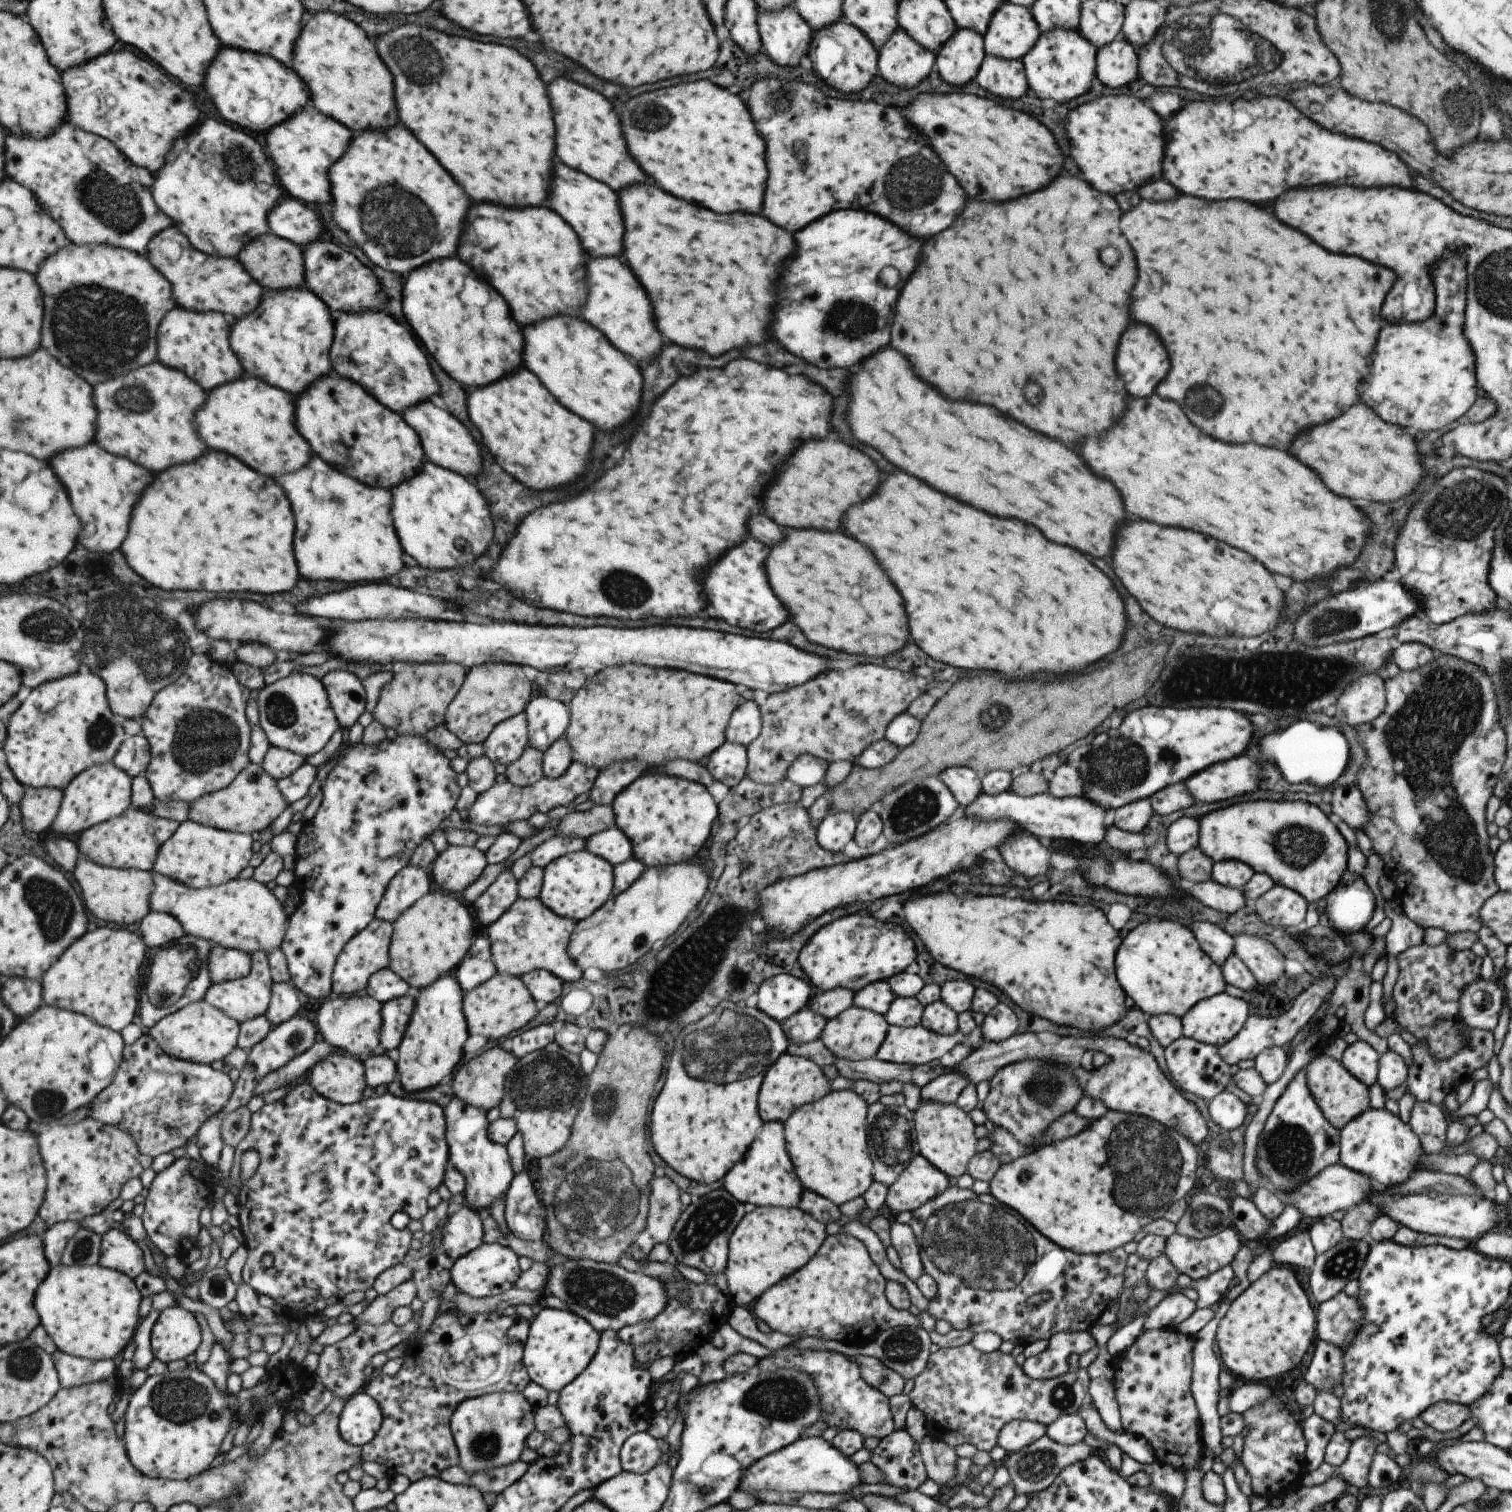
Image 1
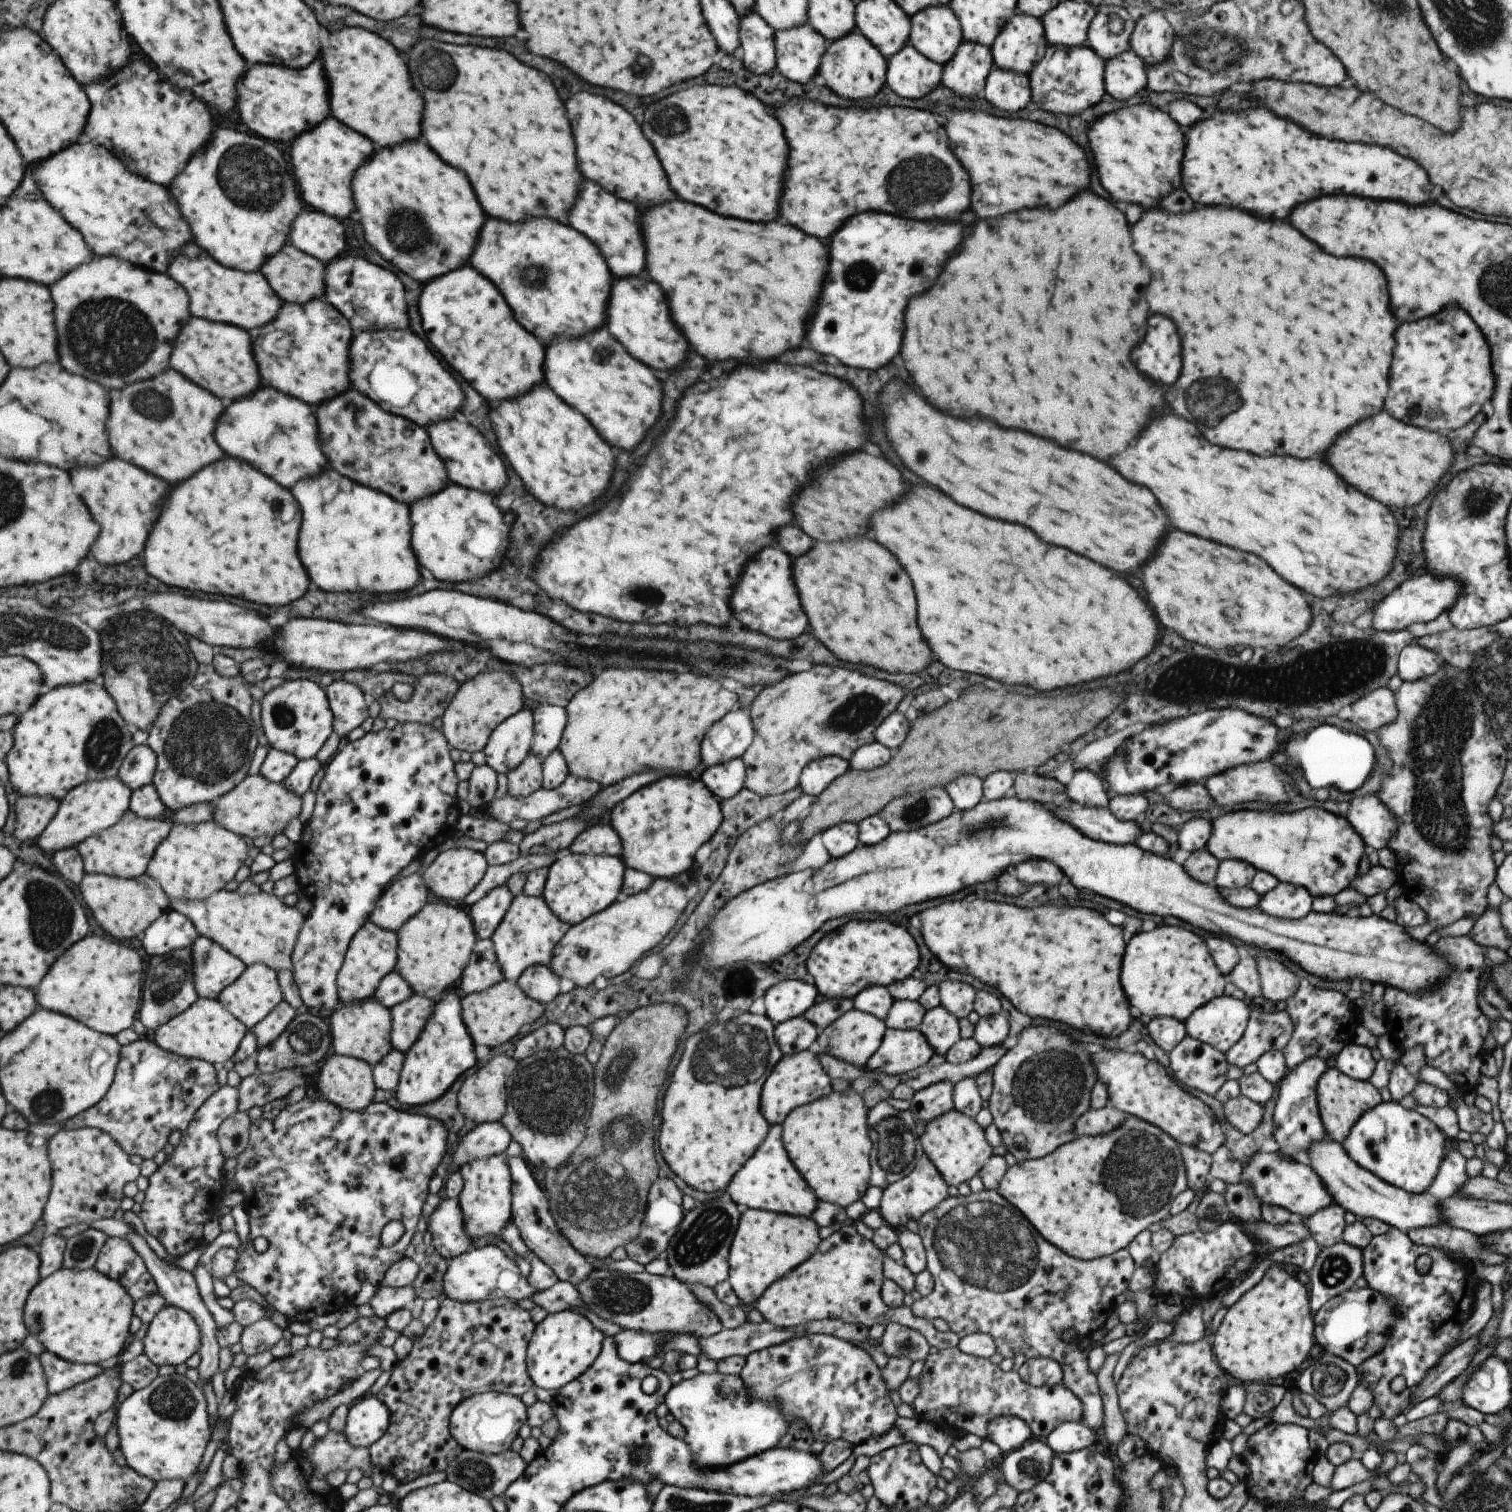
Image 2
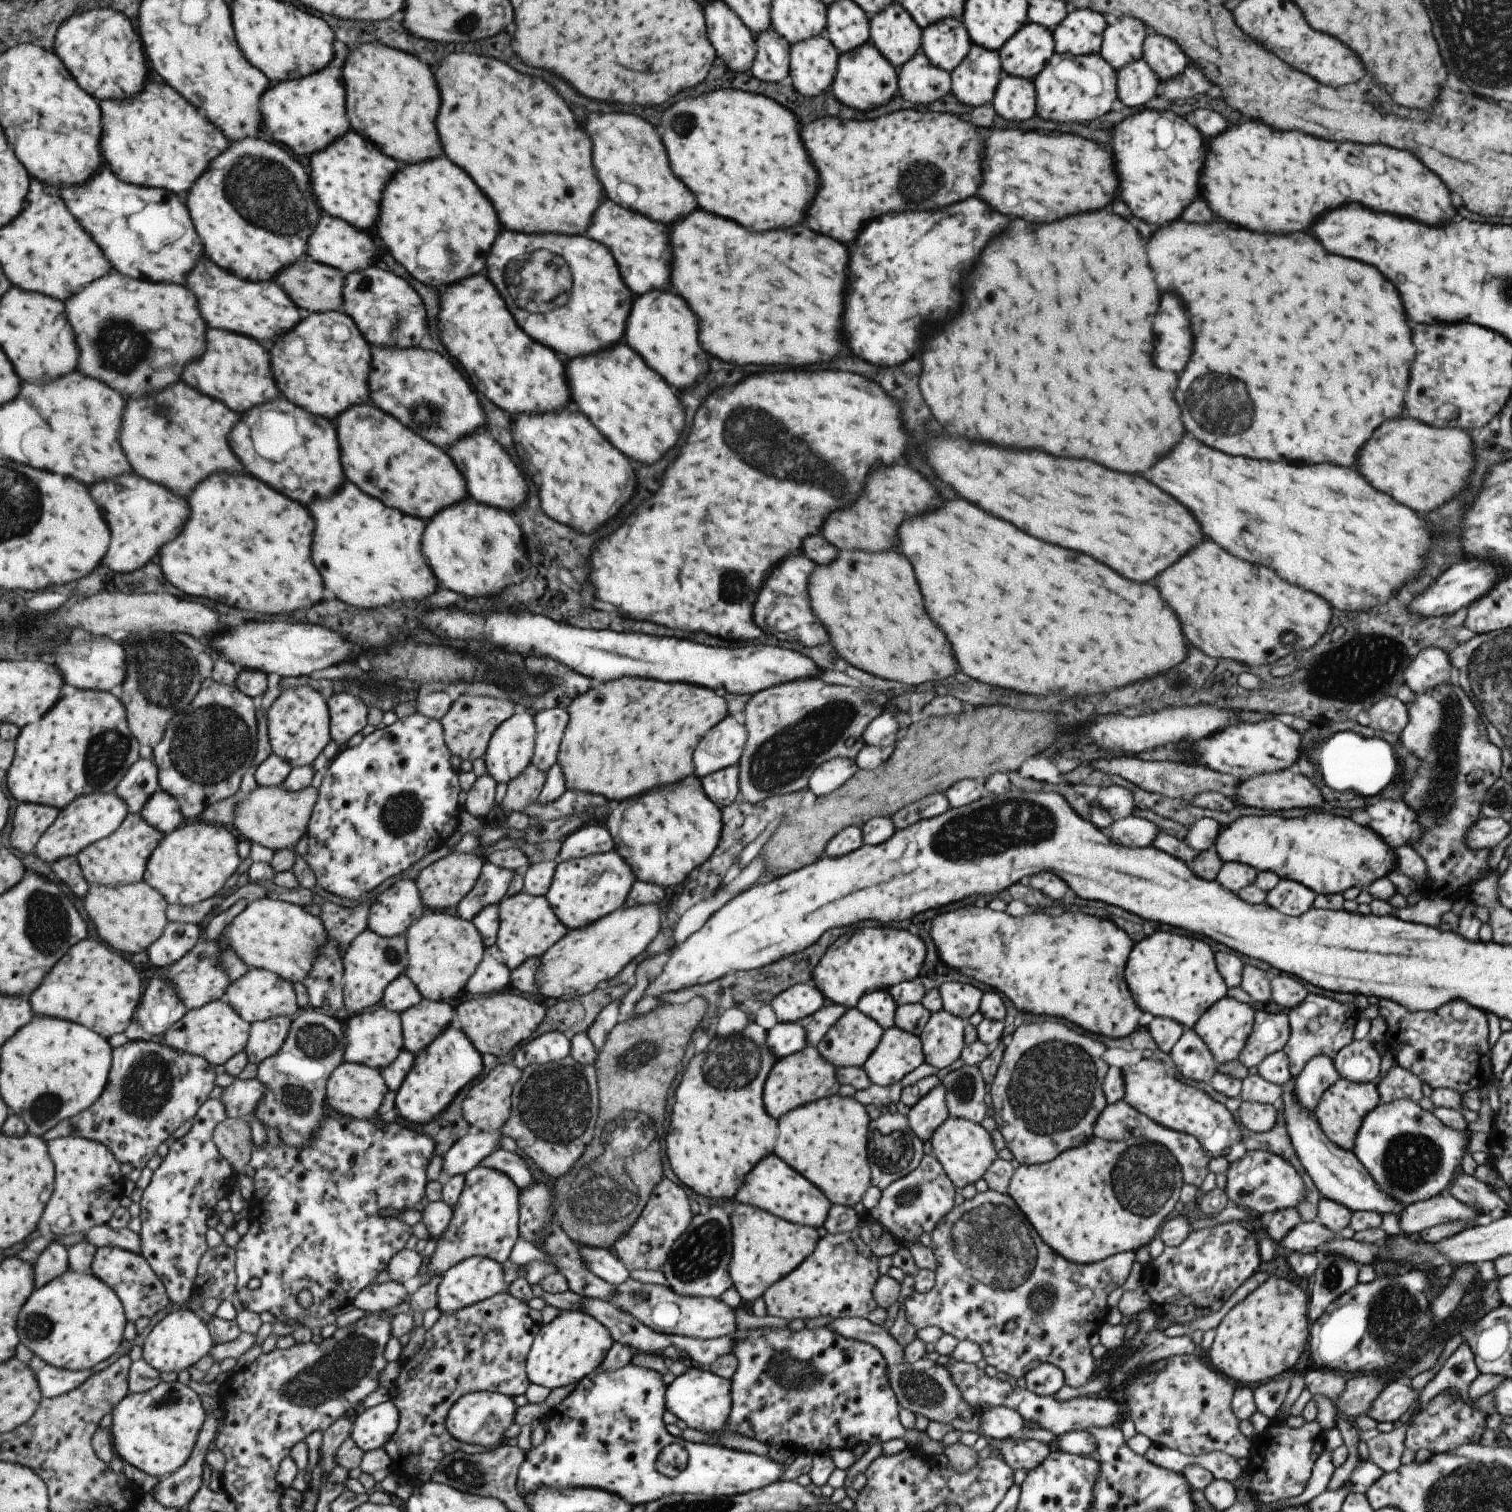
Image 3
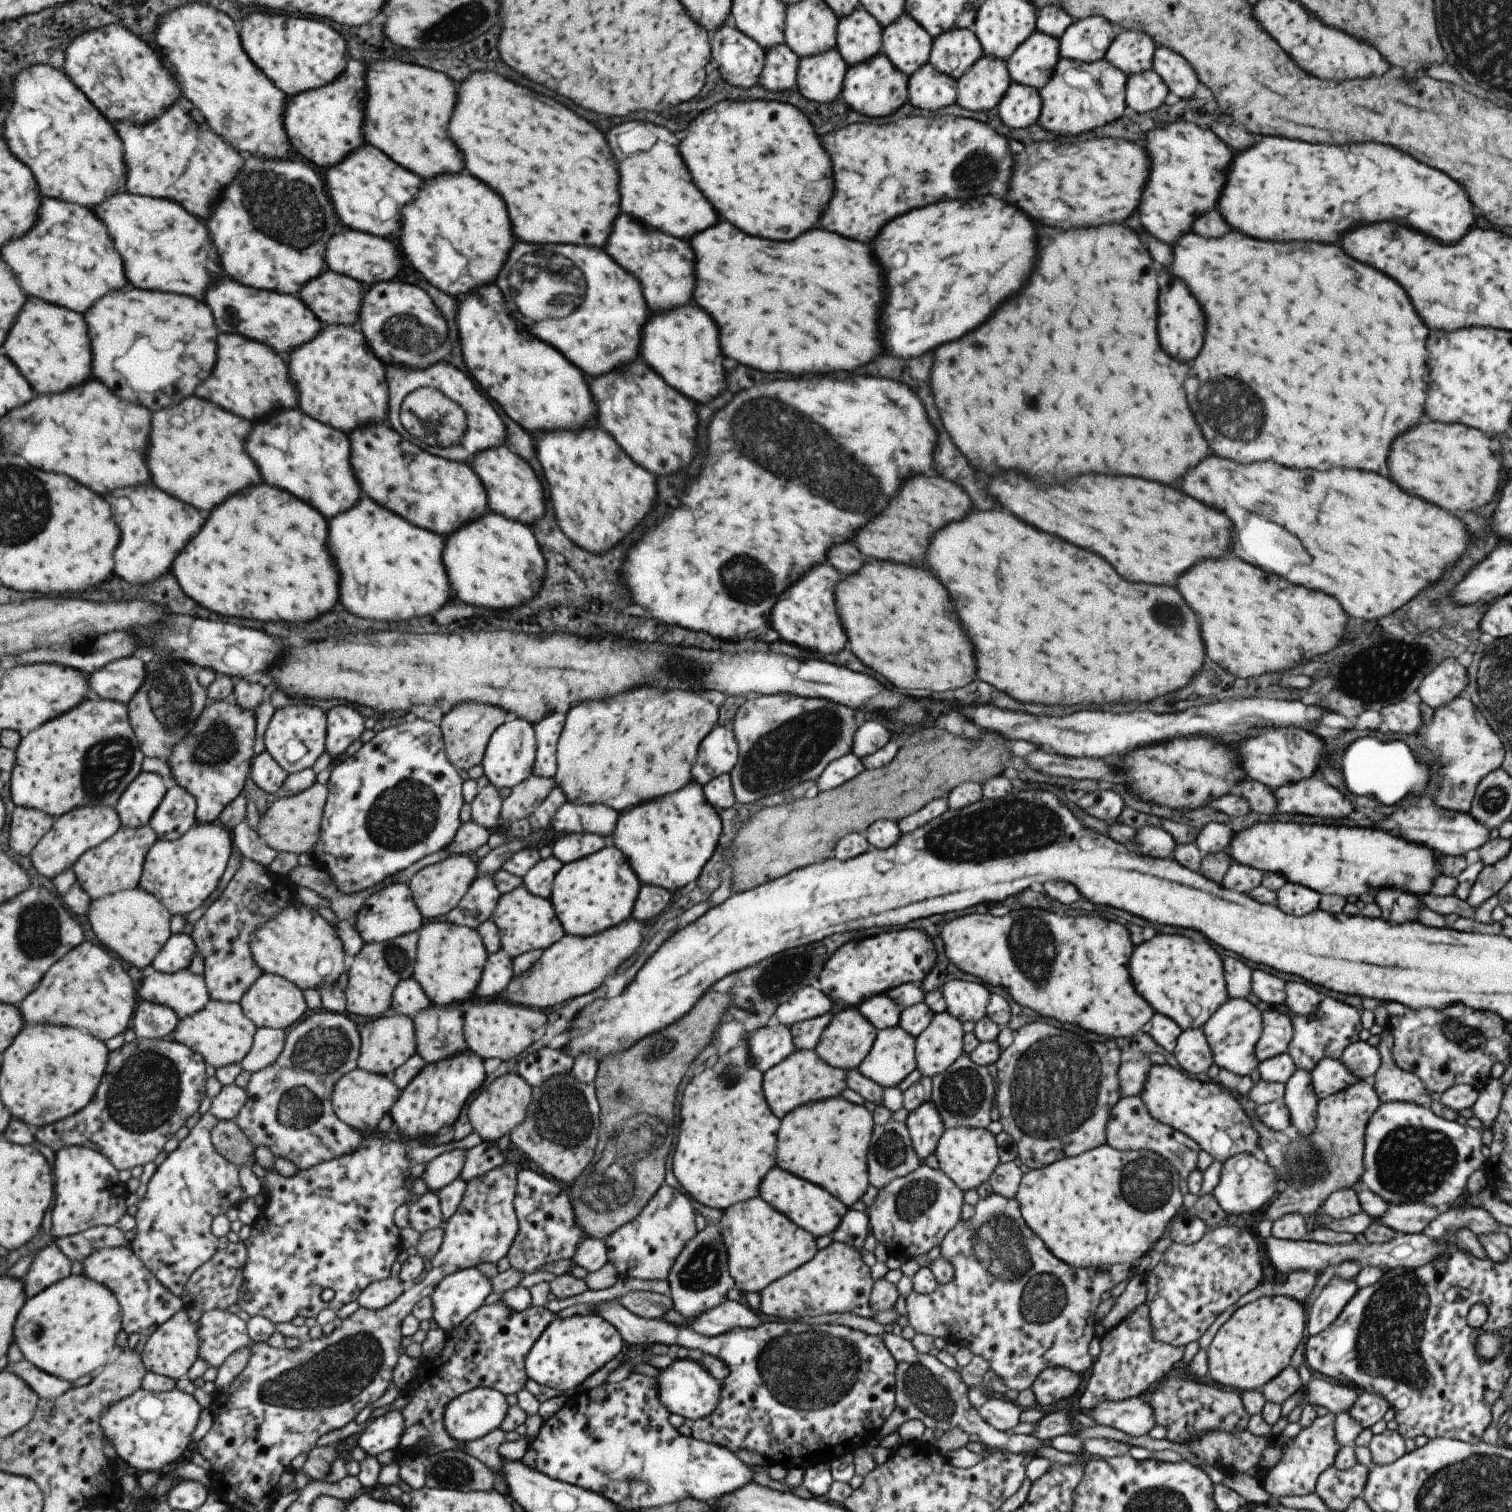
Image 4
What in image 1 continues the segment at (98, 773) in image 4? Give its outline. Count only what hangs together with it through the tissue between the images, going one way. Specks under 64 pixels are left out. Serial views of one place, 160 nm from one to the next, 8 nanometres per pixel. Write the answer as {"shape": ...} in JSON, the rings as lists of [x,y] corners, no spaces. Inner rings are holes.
{"shape":[[[90,668],[87,670],[81,670],[79,674],[69,674],[65,678],[59,678],[59,680],[51,680],[45,682],[45,685],[39,686],[31,690],[31,694],[22,702],[22,706],[15,712],[15,715],[11,718],[10,726],[8,727],[8,740],[4,747],[4,753],[6,755],[6,761],[8,766],[13,770],[15,777],[25,786],[34,787],[37,789],[45,789],[46,787],[52,787],[63,790],[63,792],[73,783],[75,778],[78,778],[82,773],[98,765],[105,765],[108,763],[114,763],[117,754],[120,752],[122,745],[125,743],[127,736],[125,735],[125,728],[123,728],[123,722],[126,719],[117,715],[111,708],[111,703],[108,700],[108,686],[105,684],[104,679],[100,675],[94,674]]]}

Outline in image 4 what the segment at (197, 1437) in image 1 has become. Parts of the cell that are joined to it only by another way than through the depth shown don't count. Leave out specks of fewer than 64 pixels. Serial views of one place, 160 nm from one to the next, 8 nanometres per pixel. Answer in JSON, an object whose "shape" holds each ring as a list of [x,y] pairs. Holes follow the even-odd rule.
{"shape":[[[140,1389],[136,1394],[109,1407],[101,1418],[101,1426],[122,1465],[142,1470],[143,1473],[164,1473],[177,1465],[177,1460],[191,1443],[190,1436],[201,1420],[201,1412],[203,1408],[199,1402],[181,1390],[157,1393]]]}

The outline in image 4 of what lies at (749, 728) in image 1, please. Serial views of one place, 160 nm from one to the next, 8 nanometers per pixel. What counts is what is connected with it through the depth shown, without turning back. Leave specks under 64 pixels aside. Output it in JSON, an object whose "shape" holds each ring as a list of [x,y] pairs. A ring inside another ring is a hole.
{"shape":[[[715,726],[698,746],[695,764],[691,766],[691,782],[703,786],[720,774],[728,774],[737,755],[738,748],[730,726]]]}

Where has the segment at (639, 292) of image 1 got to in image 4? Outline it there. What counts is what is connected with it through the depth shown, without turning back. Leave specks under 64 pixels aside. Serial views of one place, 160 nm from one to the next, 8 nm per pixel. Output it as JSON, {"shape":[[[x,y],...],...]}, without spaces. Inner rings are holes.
{"shape":[[[681,306],[677,310],[651,316],[641,334],[641,356],[669,386],[691,400],[709,402],[709,398],[715,398],[725,390],[717,326],[695,306]]]}

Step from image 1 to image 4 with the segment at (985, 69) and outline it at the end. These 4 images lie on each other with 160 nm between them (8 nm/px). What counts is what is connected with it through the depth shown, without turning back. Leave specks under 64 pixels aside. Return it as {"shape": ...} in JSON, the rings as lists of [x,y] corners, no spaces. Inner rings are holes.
{"shape":[[[1010,81],[994,112],[1009,128],[1027,128],[1038,122],[1040,108],[1037,89]]]}

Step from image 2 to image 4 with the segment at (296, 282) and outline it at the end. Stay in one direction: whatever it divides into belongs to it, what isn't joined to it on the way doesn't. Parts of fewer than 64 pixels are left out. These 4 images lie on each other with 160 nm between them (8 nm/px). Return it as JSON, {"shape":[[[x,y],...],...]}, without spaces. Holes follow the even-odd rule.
{"shape":[[[326,270],[320,277],[308,282],[300,290],[299,297],[313,309],[313,312],[325,325],[358,326],[365,302],[366,290],[369,290],[369,288],[361,281],[335,271]]]}

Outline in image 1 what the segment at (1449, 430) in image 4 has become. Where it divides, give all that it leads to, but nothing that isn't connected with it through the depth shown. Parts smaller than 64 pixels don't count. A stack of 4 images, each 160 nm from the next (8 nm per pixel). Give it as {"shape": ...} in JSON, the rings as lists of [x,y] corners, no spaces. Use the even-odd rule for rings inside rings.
{"shape":[[[1357,404],[1343,412],[1333,422],[1325,422],[1325,426],[1315,426],[1305,434],[1299,434],[1293,440],[1293,456],[1299,458],[1301,464],[1309,466],[1323,482],[1333,490],[1333,494],[1349,496],[1349,500],[1371,500],[1371,502],[1391,502],[1403,498],[1413,492],[1413,488],[1423,478],[1425,470],[1419,462],[1419,454],[1413,454],[1413,438],[1403,428],[1395,424],[1381,422],[1381,418],[1367,406]]]}

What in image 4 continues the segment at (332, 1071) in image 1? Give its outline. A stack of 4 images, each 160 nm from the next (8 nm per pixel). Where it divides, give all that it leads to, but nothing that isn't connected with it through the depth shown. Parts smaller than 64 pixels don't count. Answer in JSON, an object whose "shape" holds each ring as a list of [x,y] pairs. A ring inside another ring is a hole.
{"shape":[[[359,1066],[353,1072],[343,1075],[336,1084],[332,1101],[341,1120],[363,1134],[373,1136],[377,1133],[379,1122],[385,1118],[385,1114],[391,1113],[393,1105],[400,1100],[402,1094],[403,1091],[397,1086],[393,1077],[375,1074]]]}

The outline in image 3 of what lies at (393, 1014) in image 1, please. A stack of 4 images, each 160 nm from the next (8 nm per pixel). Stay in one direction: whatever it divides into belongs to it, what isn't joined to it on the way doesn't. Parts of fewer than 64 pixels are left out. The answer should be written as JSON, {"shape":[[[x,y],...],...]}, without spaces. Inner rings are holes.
{"shape":[[[423,998],[420,1004],[401,1012],[404,1048],[416,1056],[435,1042],[453,1021],[451,1004]]]}

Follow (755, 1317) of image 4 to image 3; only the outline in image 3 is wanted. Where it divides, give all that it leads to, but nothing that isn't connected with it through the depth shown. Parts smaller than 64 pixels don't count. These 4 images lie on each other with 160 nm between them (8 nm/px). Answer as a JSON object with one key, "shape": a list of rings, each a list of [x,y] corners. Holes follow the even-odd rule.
{"shape":[[[628,1277],[621,1284],[615,1285],[615,1296],[607,1300],[621,1312],[627,1312],[635,1320],[653,1332],[667,1335],[680,1335],[695,1339],[715,1339],[736,1331],[733,1309],[719,1299],[693,1297],[675,1294],[666,1285],[643,1284]]]}

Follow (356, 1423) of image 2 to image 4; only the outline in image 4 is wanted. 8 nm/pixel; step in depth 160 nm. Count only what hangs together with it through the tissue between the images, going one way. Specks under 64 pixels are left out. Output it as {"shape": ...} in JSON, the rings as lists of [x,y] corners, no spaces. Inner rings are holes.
{"shape":[[[399,1410],[385,1413],[361,1433],[358,1446],[368,1455],[380,1456],[389,1450],[396,1450],[405,1434],[405,1418]]]}

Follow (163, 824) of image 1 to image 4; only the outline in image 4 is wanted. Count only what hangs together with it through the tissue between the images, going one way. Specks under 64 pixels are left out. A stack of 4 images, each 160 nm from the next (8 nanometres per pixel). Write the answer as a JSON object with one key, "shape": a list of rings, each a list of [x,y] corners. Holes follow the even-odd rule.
{"shape":[[[151,825],[140,829],[119,829],[119,832],[108,841],[96,846],[95,849],[88,850],[73,866],[81,888],[94,901],[141,886],[148,852],[158,840],[160,838]]]}

